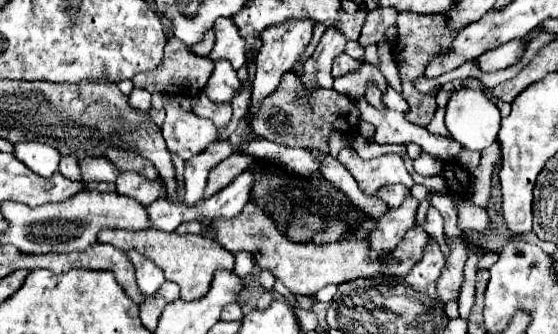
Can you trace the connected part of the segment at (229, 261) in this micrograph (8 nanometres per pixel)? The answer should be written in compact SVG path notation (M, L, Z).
M103 230L99 232L99 242L113 244L115 248L129 250L135 248L147 258L151 258L163 272L165 278L179 284L181 288L181 300L197 300L207 294L213 282L215 270L233 270L235 266L235 254L213 242L211 238L203 236L179 236L177 232L161 232L161 230Z

